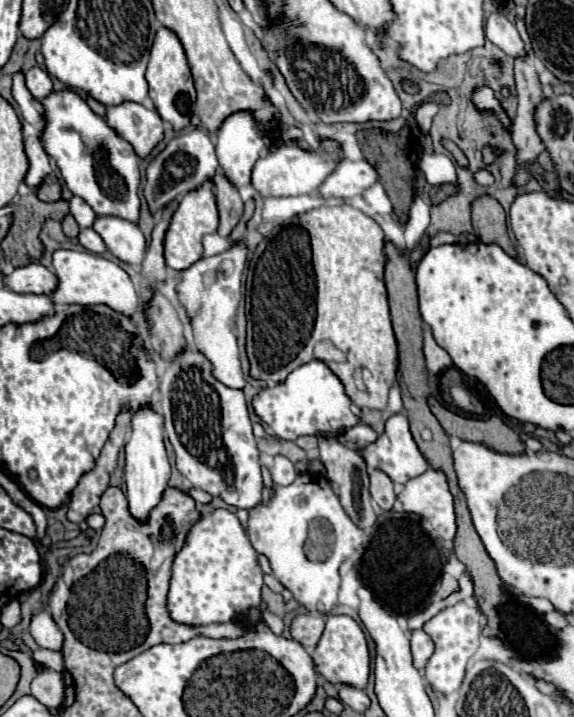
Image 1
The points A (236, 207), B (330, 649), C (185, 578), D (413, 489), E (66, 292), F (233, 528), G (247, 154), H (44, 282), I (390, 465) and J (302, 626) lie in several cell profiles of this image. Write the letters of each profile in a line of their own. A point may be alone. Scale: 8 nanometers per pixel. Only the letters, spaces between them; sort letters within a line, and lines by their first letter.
A
B
C F
D
E
G
H
I
J

